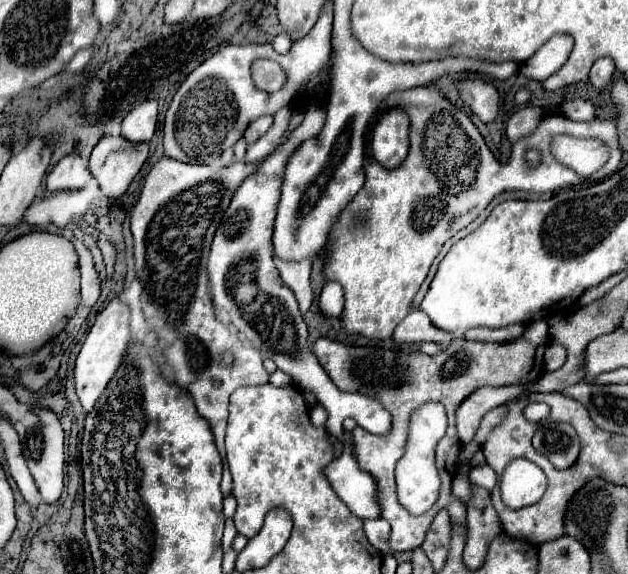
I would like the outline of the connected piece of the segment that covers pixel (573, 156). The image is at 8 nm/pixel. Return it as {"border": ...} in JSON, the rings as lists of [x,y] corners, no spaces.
{"border":[[[569,135],[555,137],[551,153],[559,163],[571,167],[581,177],[591,177],[609,159],[609,149],[603,141],[583,141]]]}

